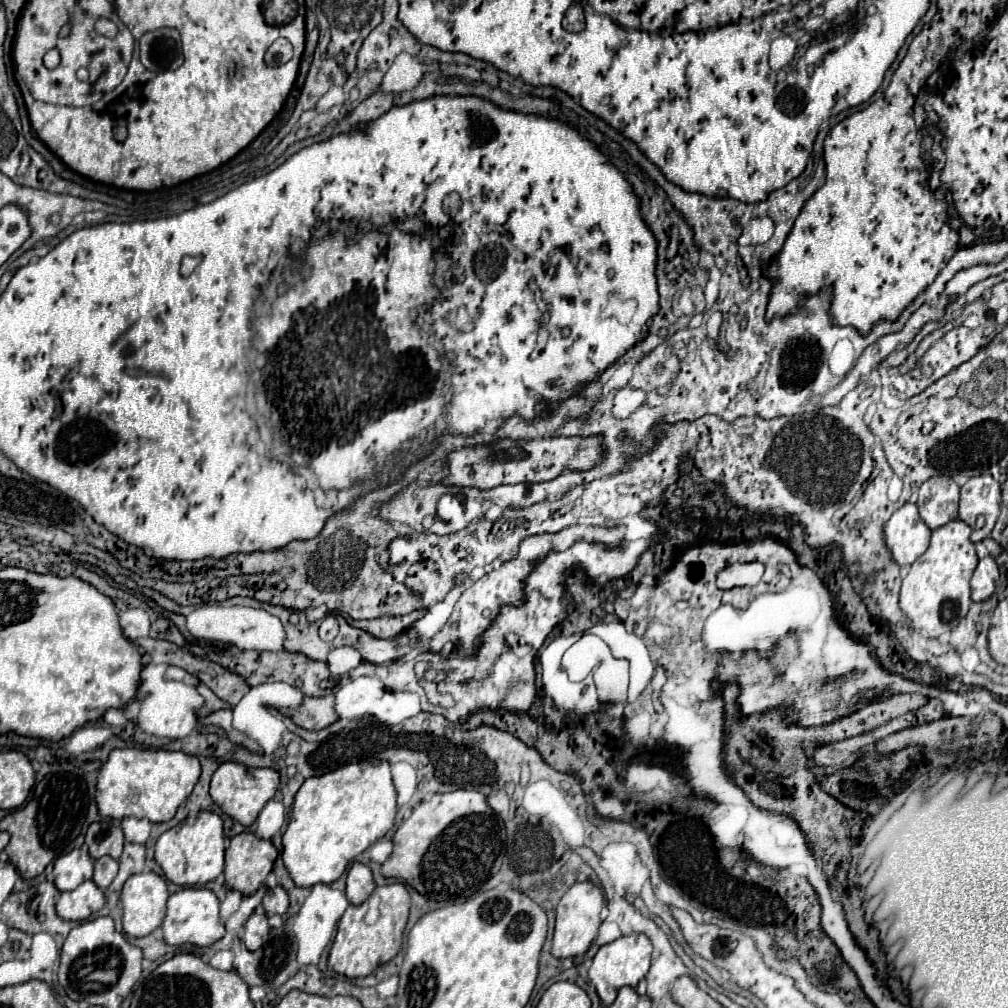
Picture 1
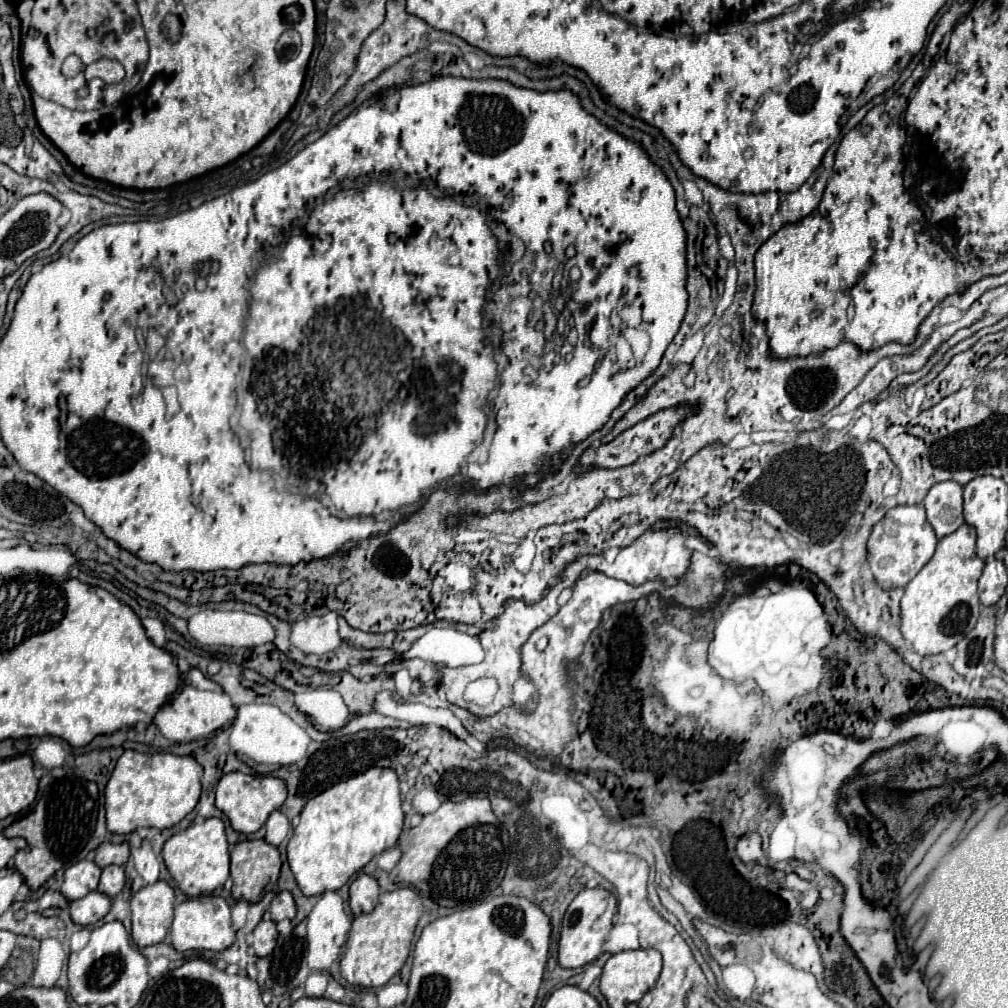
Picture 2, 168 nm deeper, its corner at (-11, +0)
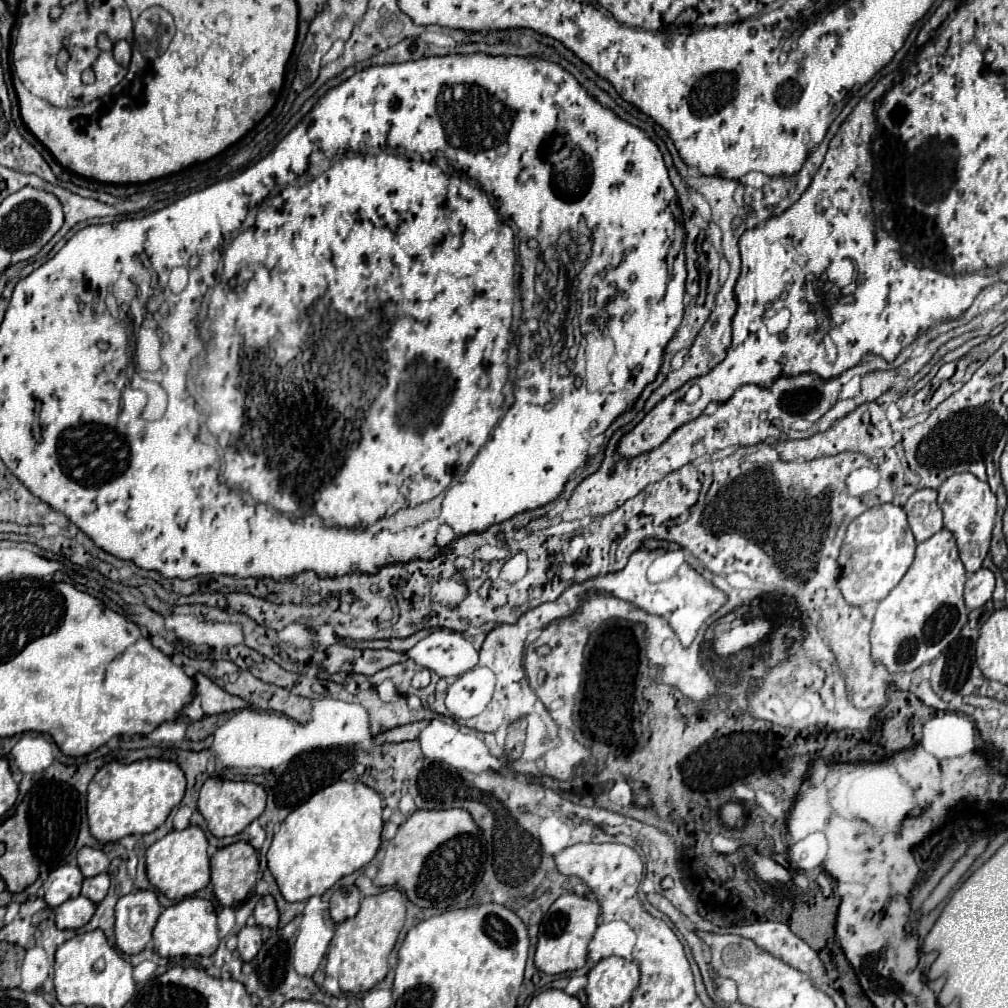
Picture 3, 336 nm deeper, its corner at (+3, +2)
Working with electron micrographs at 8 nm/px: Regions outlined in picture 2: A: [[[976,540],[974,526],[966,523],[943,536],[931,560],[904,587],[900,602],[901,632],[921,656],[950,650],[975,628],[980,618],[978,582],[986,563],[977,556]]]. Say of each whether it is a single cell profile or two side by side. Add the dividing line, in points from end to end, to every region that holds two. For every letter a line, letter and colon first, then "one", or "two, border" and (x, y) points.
A: one

